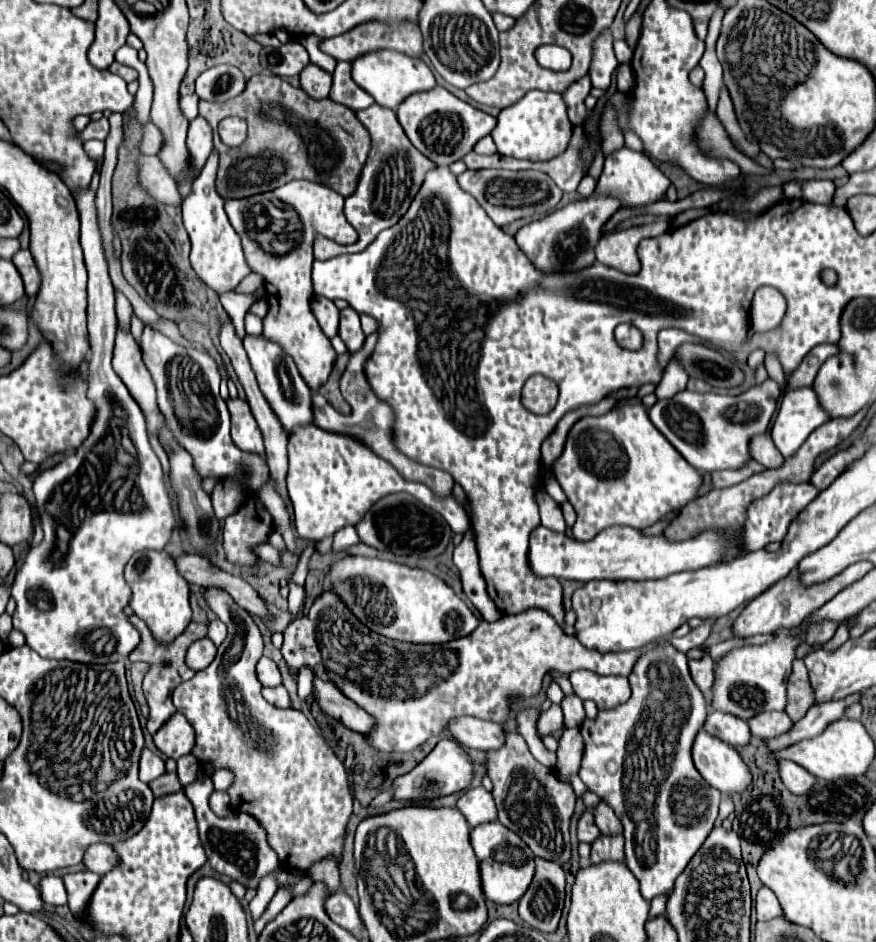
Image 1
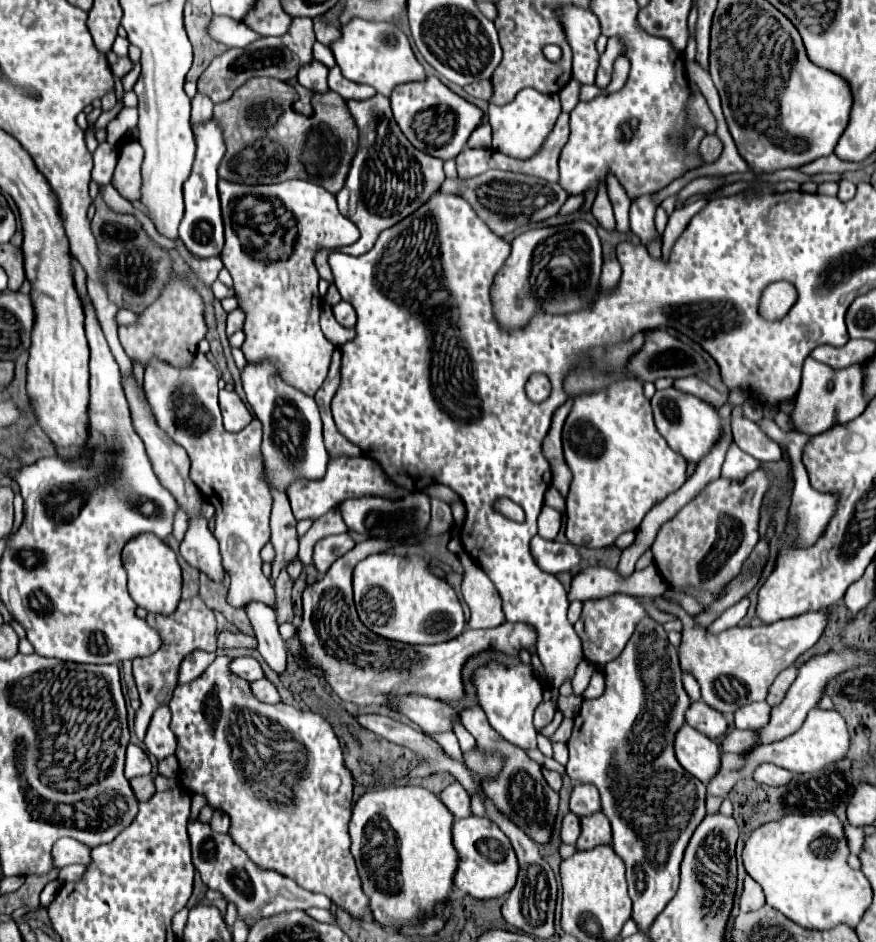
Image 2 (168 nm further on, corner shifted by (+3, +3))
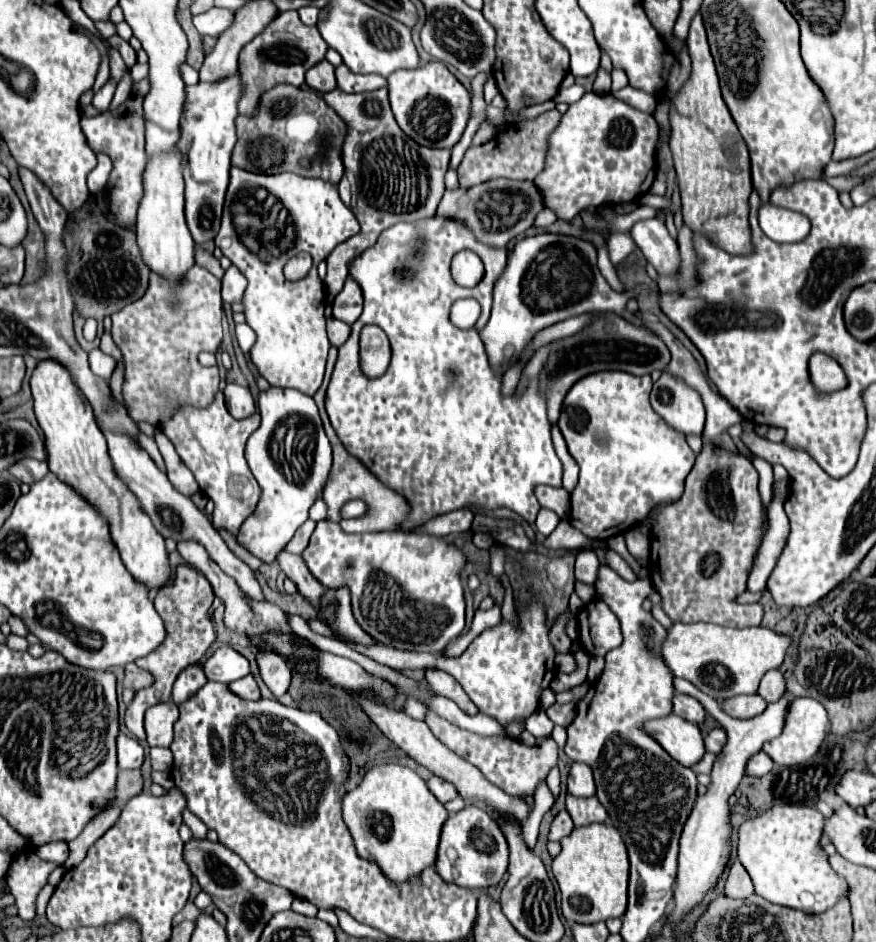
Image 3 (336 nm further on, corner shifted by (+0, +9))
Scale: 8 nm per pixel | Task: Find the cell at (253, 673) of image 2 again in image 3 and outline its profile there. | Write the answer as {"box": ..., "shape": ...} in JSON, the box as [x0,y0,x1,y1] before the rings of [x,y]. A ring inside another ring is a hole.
{"box":[203,646,251,684],"shape":[[[221,646],[203,664],[203,670],[209,680],[231,684],[237,678],[247,676],[251,672],[251,666],[249,666],[249,660],[243,654],[239,654],[237,650],[229,648],[229,646]]]}

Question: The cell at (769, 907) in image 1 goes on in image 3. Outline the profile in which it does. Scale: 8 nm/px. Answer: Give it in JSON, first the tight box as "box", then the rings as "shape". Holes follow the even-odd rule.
{"box":[725,862,755,900],"shape":[[[735,862],[729,870],[727,884],[725,884],[725,894],[729,898],[737,898],[737,900],[743,900],[743,898],[749,898],[749,896],[755,894],[753,882],[751,882],[747,870],[739,862]]]}

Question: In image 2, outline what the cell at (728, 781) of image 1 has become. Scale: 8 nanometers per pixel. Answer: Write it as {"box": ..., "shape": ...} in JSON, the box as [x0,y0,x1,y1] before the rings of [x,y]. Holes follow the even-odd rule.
{"box":[674,724,720,784],"shape":[[[684,724],[674,738],[674,754],[680,766],[708,784],[710,776],[718,772],[720,766],[720,746],[716,740],[710,740],[702,732]]]}

